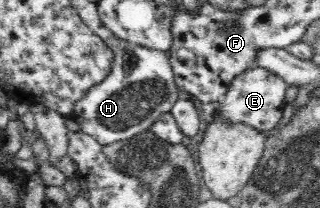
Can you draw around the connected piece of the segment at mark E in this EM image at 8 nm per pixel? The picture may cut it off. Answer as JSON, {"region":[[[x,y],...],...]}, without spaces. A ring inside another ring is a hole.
{"region":[[[253,67],[238,74],[230,84],[228,91],[219,100],[218,112],[229,124],[240,122],[257,130],[271,130],[279,124],[285,102],[287,83],[275,73],[261,67]]]}

